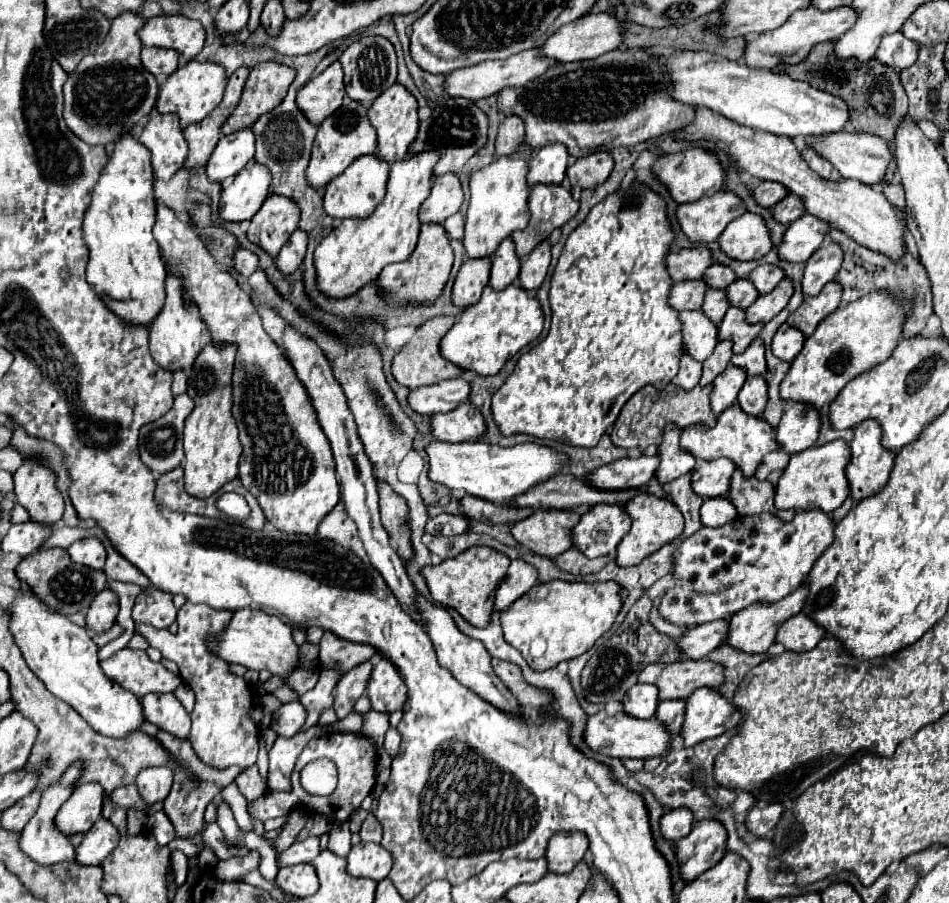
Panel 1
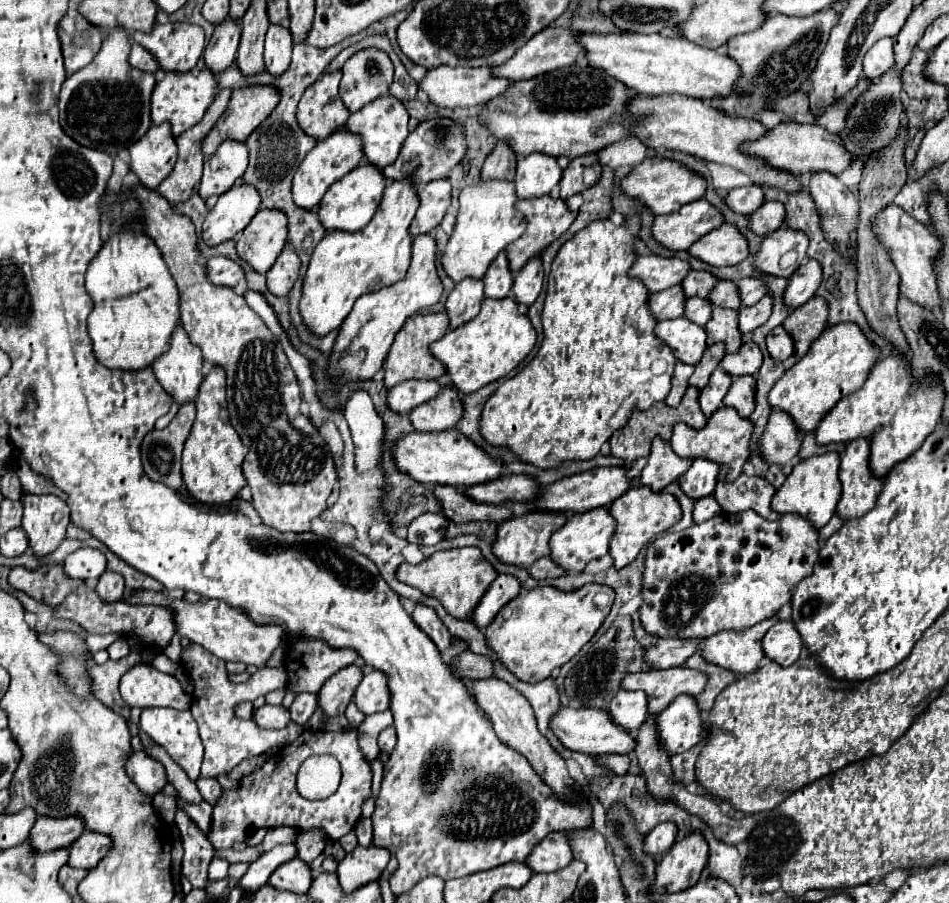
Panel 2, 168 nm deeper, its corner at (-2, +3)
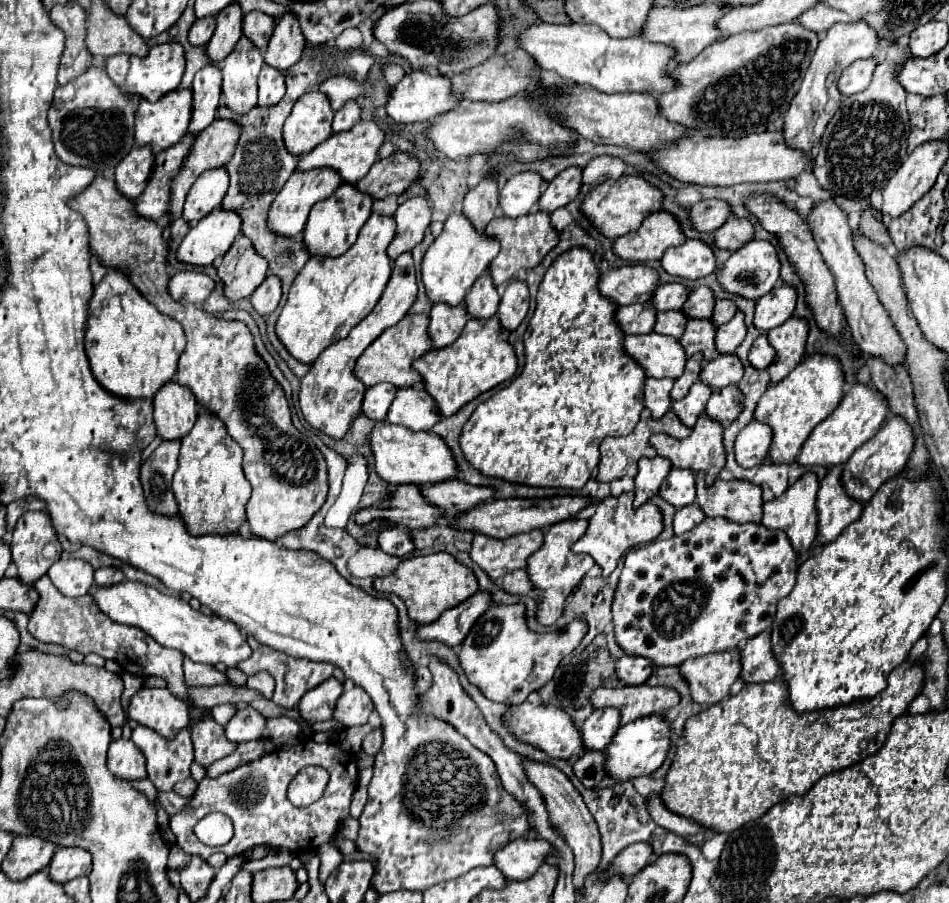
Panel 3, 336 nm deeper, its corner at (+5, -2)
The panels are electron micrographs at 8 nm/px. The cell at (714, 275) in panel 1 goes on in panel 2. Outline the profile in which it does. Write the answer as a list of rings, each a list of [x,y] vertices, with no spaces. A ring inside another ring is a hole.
[[[690,271],[690,275],[686,275],[686,279],[682,281],[682,289],[686,293],[686,297],[698,295],[698,297],[706,297],[718,283],[718,277],[712,275],[710,271]]]

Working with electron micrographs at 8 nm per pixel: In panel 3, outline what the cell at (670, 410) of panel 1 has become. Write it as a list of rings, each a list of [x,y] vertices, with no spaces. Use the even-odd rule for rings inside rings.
[[[645,410],[645,412],[641,412],[641,420],[637,422],[637,426],[635,426],[635,430],[631,432],[631,434],[627,434],[627,436],[619,436],[619,438],[605,438],[603,442],[601,442],[601,462],[599,462],[599,472],[597,472],[597,480],[599,482],[611,482],[611,480],[617,480],[617,478],[623,478],[623,476],[631,476],[631,478],[635,478],[635,474],[637,474],[637,462],[639,462],[639,458],[641,456],[655,456],[655,448],[651,448],[649,446],[649,436],[651,434],[659,434],[659,432],[663,432],[663,434],[667,434],[667,436],[673,436],[673,438],[687,438],[689,434],[691,434],[691,430],[689,428],[685,428],[683,424],[681,424],[681,420],[669,410],[661,420],[653,420],[651,416],[649,416],[649,412]]]

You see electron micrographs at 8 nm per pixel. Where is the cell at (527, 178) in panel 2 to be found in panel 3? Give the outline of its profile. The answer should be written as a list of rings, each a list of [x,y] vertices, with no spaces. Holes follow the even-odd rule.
[[[523,172],[507,180],[499,194],[499,208],[503,216],[517,218],[529,214],[541,196],[541,176],[535,172]]]

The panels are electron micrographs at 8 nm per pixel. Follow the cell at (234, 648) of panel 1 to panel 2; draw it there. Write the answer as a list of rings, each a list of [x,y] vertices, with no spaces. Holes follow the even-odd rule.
[[[142,591],[136,595],[126,597],[128,603],[166,603],[166,607],[174,609],[176,619],[176,631],[182,637],[188,637],[192,643],[202,645],[206,651],[216,655],[222,661],[240,661],[246,665],[264,667],[272,653],[282,645],[284,631],[282,627],[270,623],[270,625],[258,625],[254,623],[242,609],[234,609],[222,601],[210,599],[210,601],[198,601],[198,603],[186,603],[182,599],[168,599],[158,591]]]

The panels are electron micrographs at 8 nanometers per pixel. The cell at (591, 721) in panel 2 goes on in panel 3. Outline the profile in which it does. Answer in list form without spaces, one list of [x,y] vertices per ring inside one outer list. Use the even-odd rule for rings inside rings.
[[[529,702],[511,706],[505,714],[503,714],[503,724],[509,728],[509,732],[513,732],[513,736],[521,742],[527,742],[539,750],[543,750],[547,756],[551,758],[571,758],[571,756],[581,756],[585,752],[579,730],[575,728],[575,724],[571,722],[571,718],[567,716],[567,712],[563,712],[561,708],[555,706],[533,706]]]

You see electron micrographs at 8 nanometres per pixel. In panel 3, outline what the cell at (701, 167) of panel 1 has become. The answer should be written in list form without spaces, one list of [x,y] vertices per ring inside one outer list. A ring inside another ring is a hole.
[[[631,174],[631,176],[621,176],[617,180],[607,178],[599,186],[591,188],[591,192],[585,194],[579,210],[591,222],[591,226],[599,230],[599,234],[603,234],[609,240],[615,240],[617,236],[635,232],[635,228],[639,228],[643,218],[657,212],[661,208],[661,198],[663,196],[655,186],[647,184],[641,176]]]

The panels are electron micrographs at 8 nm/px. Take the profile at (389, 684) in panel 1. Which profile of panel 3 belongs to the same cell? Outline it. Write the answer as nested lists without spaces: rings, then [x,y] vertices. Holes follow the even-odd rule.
[[[353,686],[351,690],[345,690],[339,696],[333,718],[349,728],[349,726],[365,724],[371,712],[373,712],[373,702],[367,696],[367,692],[359,686]]]

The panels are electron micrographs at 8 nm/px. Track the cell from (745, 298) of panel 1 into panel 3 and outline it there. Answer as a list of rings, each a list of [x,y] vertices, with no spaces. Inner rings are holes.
[[[701,286],[701,288],[691,290],[691,294],[681,310],[687,318],[699,318],[699,320],[705,318],[707,320],[707,318],[711,318],[713,306],[715,306],[713,292],[707,286]]]

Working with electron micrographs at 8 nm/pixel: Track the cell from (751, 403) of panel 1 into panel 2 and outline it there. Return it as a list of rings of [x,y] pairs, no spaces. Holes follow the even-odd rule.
[[[742,375],[732,381],[730,391],[724,397],[724,405],[734,407],[740,417],[748,417],[754,411],[754,377]]]

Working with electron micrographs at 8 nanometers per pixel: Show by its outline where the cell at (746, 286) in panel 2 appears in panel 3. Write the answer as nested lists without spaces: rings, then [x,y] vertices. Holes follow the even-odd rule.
[[[715,300],[715,308],[713,308],[713,314],[711,314],[709,320],[715,326],[721,326],[727,320],[731,320],[735,316],[735,312],[737,312],[737,308],[735,308],[735,304],[731,300]]]

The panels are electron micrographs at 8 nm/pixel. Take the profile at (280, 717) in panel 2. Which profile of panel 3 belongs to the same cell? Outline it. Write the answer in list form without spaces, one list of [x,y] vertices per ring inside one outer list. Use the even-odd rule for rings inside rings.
[[[247,706],[243,710],[237,710],[231,722],[225,724],[225,736],[231,742],[241,744],[249,740],[259,740],[263,728],[265,728],[265,716],[261,716],[257,710]]]

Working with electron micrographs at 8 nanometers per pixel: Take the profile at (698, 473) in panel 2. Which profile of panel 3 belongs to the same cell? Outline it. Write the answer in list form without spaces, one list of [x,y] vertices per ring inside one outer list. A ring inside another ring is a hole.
[[[673,468],[673,472],[667,474],[667,480],[659,488],[659,496],[667,500],[675,508],[683,508],[687,504],[695,502],[695,476],[693,472],[683,472]]]

